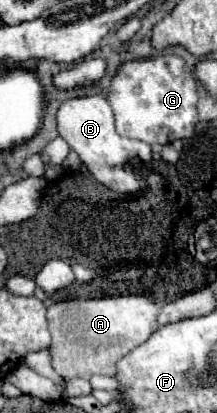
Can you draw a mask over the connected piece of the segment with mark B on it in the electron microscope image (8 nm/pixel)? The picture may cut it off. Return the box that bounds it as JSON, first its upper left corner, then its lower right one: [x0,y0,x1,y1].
[57,95,151,193]

